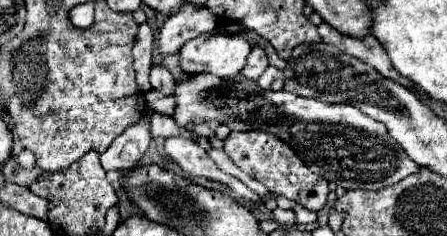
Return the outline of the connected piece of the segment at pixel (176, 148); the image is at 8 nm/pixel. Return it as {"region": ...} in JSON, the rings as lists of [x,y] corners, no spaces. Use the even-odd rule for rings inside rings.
{"region":[[[173,136],[165,140],[165,154],[175,160],[181,170],[189,176],[205,176],[217,182],[227,184],[231,190],[237,192],[237,196],[245,198],[245,200],[253,200],[259,202],[259,196],[255,192],[251,192],[245,184],[241,184],[237,178],[221,172],[215,162],[209,158],[209,154],[193,140],[183,138],[183,136]]]}

